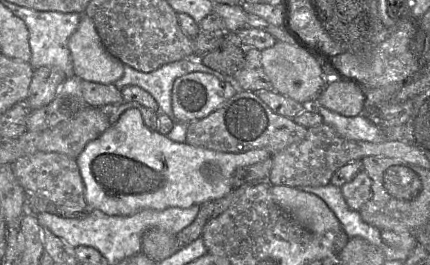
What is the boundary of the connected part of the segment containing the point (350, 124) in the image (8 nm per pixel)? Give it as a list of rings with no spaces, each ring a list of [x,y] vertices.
[[[308,104],[308,107],[316,110],[323,117],[324,122],[334,127],[345,139],[373,143],[386,141],[383,131],[363,114],[346,117],[319,104]]]

